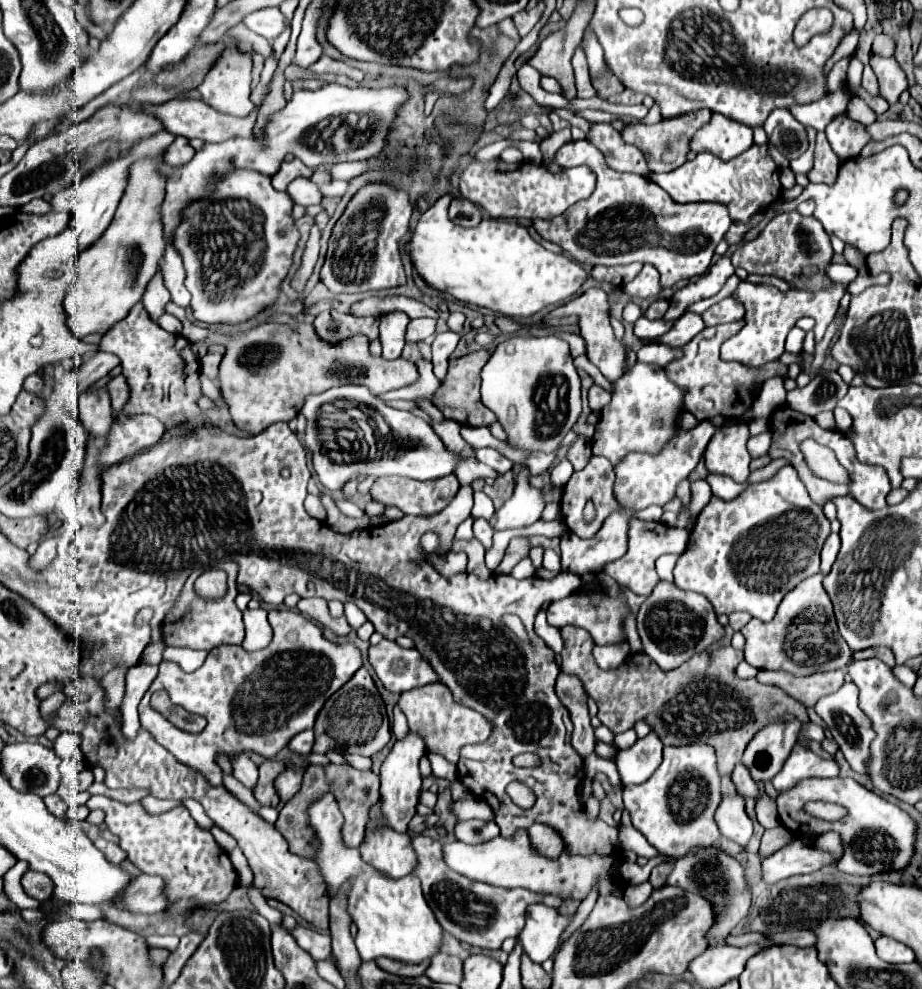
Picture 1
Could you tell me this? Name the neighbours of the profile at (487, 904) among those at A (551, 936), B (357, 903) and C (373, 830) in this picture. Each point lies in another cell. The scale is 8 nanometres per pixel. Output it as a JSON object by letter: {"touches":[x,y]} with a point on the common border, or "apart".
{"A":{"touches":[526,909]},"B":{"touches":[428,903]},"C":{"touches":[415,854]}}

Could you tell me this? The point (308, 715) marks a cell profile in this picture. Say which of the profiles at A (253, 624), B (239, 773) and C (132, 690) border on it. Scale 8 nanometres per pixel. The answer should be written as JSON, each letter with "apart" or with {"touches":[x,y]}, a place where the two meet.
{"A":{"touches":[270,639]},"B":{"touches":[239,754]},"C":{"touches":[142,697]}}

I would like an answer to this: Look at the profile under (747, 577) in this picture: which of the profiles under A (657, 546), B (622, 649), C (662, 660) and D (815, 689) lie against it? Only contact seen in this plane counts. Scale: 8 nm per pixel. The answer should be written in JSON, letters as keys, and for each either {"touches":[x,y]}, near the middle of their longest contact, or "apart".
{"A":{"touches":[687,542]},"B":"apart","C":{"touches":[699,593]},"D":"apart"}

